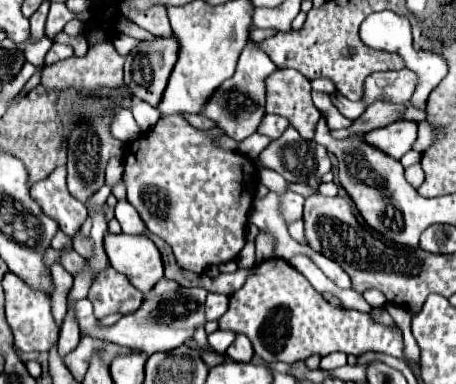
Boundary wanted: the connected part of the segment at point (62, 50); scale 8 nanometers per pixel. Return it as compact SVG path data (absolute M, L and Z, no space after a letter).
M54 42L52 48L50 48L50 52L46 54L46 66L48 66L48 64L54 64L54 62L60 62L60 60L64 60L64 58L70 58L72 54L74 54L72 46Z

